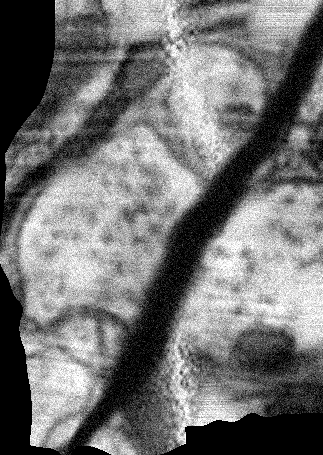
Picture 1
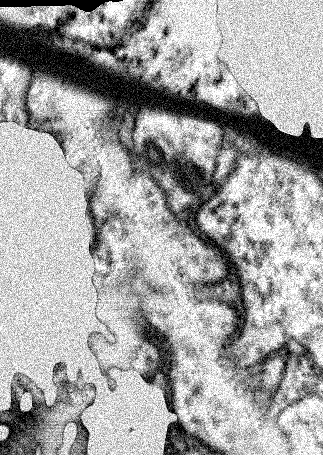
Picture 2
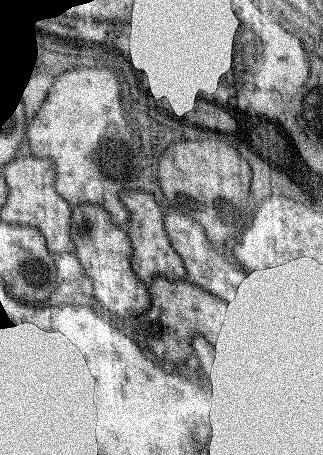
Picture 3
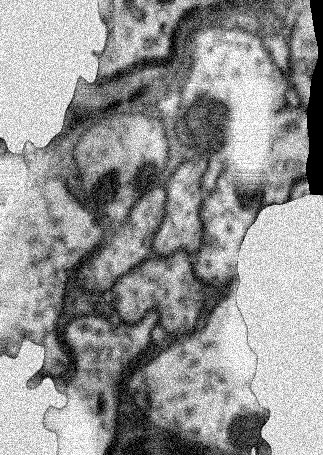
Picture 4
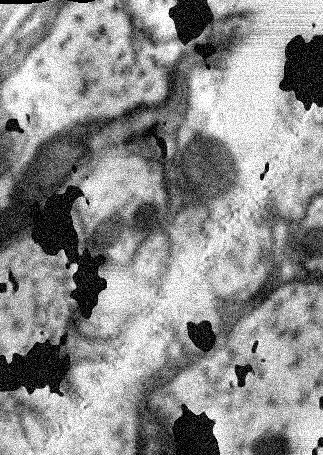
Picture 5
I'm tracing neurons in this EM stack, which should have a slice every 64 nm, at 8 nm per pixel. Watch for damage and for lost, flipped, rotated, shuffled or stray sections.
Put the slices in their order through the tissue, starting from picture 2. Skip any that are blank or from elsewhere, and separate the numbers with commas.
2, 5, 4, 1, 3

